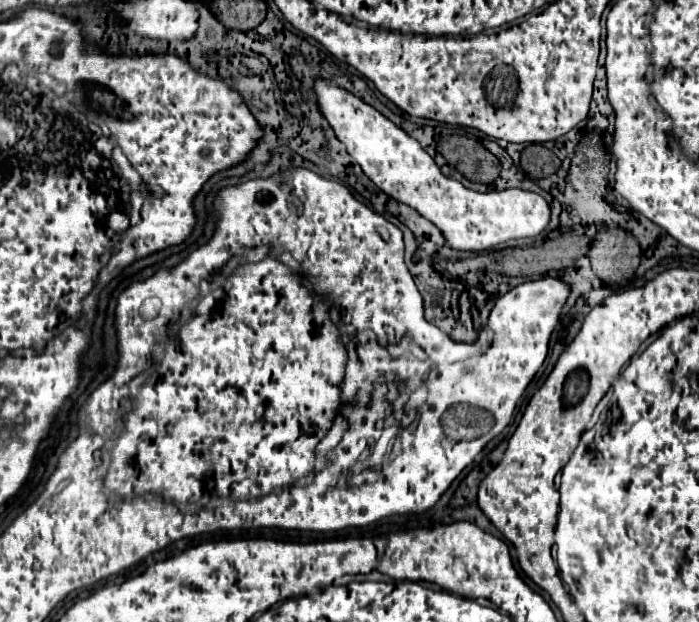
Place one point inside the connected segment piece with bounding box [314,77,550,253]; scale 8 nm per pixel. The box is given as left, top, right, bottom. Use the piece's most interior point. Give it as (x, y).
(470, 221)

